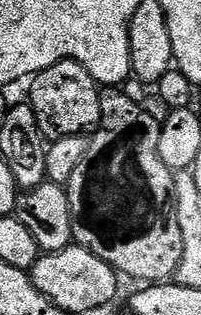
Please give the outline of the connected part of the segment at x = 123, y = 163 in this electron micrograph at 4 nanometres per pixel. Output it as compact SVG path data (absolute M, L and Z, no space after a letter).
M107 87L100 92L101 119L99 120L99 128L94 130L93 136L89 140L89 151L85 155L85 159L81 159L81 163L77 163L73 175L66 183L65 188L69 195L69 207L73 215L73 238L84 249L93 251L93 255L97 255L105 263L112 265L116 273L124 278L132 277L135 281L143 281L139 283L163 283L178 274L181 255L183 254L181 223L175 213L175 173L169 167L165 167L165 163L161 163L161 155L157 151L160 122L153 115L145 112L138 100L134 101L133 98L126 97L122 93L123 91L119 87Z

